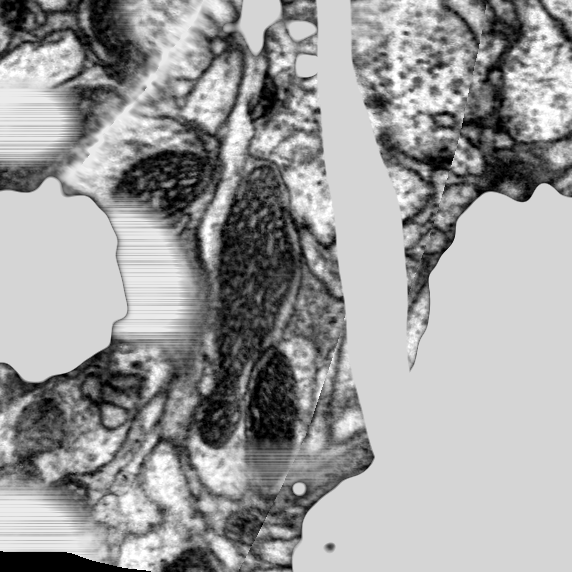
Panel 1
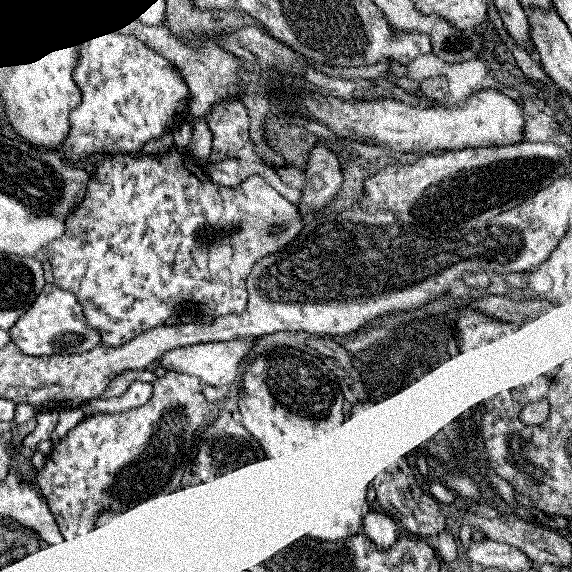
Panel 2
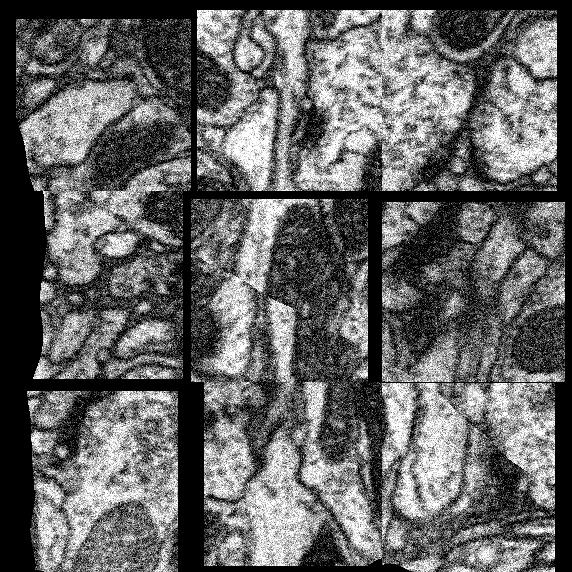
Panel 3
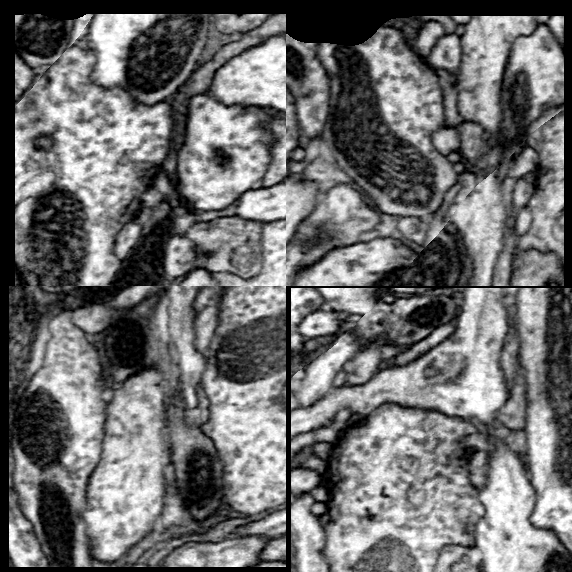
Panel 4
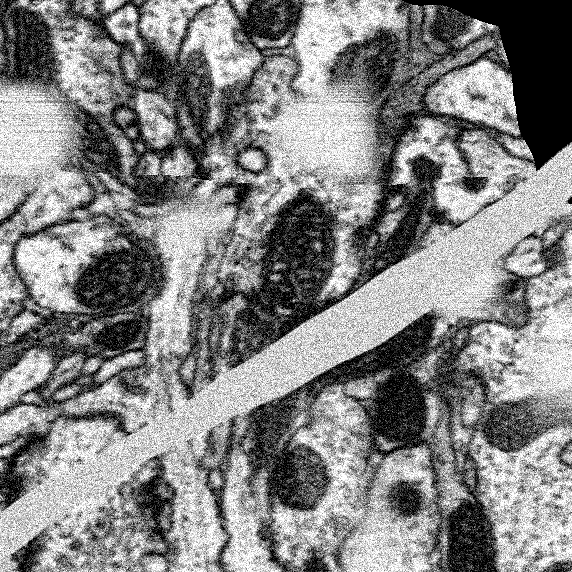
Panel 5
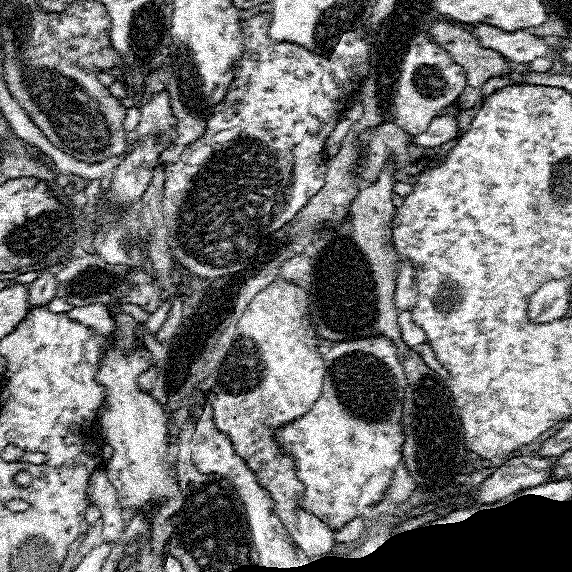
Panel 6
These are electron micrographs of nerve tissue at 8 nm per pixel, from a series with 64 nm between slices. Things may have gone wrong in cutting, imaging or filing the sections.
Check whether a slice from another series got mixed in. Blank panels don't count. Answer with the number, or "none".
none

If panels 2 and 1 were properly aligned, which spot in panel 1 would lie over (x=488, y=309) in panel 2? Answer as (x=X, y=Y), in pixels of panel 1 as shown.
(x=163, y=384)

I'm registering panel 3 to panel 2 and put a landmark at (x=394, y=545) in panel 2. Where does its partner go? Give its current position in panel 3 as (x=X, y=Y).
(x=106, y=252)

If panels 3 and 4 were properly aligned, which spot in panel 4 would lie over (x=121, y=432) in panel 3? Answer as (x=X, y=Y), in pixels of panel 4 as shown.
(x=376, y=469)

